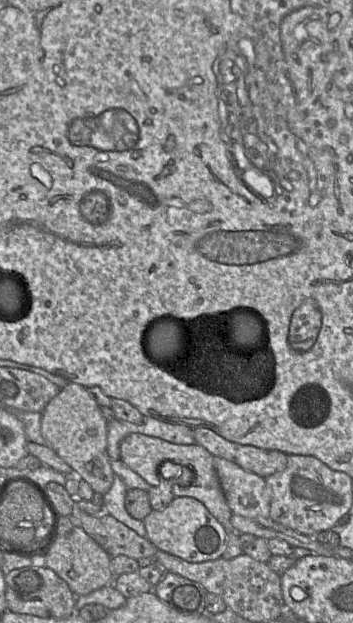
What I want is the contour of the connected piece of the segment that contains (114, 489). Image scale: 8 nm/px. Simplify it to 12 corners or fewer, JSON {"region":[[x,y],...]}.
{"region":[[115,475],[104,511],[147,538],[144,521],[125,508],[127,491]]}

